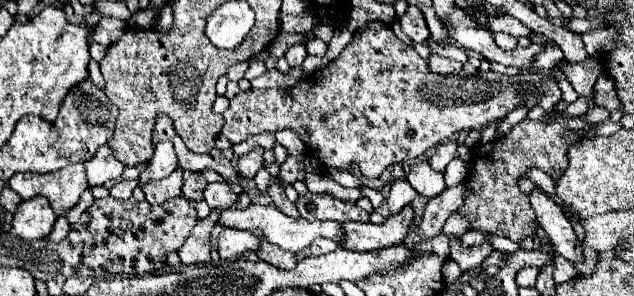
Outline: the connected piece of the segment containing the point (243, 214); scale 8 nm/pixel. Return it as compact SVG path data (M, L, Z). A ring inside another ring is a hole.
M250 204L248 208L244 210L236 210L236 208L230 208L230 210L222 210L220 216L218 216L218 224L224 226L224 228L236 228L236 230L248 230L252 232L254 236L260 236L262 240L268 240L270 244L276 244L280 246L282 250L288 250L288 252L300 252L302 248L310 246L312 240L324 236L324 238L330 238L334 240L336 244L340 244L342 236L340 236L340 224L338 222L308 222L308 220L294 220L286 214L282 214L278 208L274 206L258 206L258 204Z

